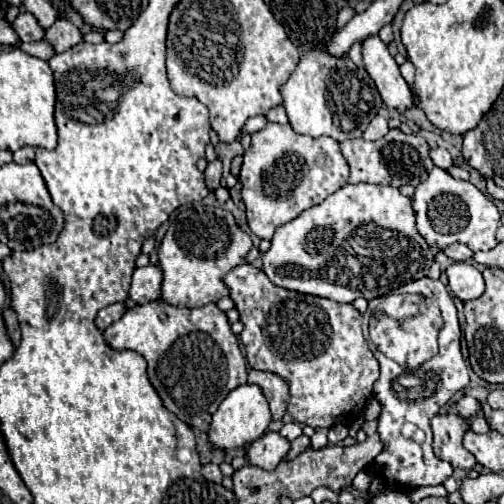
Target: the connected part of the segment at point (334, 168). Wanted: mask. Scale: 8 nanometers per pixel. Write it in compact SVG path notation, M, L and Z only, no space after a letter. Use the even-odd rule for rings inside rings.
M267 124L263 130L251 134L251 146L243 154L239 174L251 232L261 240L271 240L279 226L291 222L303 210L319 206L327 196L343 188L347 178L349 166L335 140L299 138L291 128Z

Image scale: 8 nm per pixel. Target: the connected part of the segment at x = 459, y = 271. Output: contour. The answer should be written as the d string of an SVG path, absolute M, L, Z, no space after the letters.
M455 262L447 268L447 276L449 276L449 288L451 292L461 300L461 302L469 302L479 298L485 292L485 282L481 272L469 264L469 262Z

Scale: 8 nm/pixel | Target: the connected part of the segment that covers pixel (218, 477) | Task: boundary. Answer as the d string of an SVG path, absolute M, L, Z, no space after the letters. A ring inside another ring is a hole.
M205 464L205 466L201 468L201 474L203 474L209 482L221 484L221 480L223 480L223 474L221 474L221 470L219 470L217 464Z

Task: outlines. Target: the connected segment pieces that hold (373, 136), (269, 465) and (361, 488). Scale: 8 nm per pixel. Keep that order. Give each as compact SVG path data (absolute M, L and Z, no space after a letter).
M375 116L375 118L369 122L367 130L363 132L363 138L365 138L365 140L379 140L379 138L383 138L387 132L389 132L387 120L385 120L383 116Z
M269 432L247 448L247 460L249 464L259 466L263 470L275 470L277 464L285 460L287 452L289 452L289 442L281 438L277 432Z
M361 470L361 472L355 476L355 480L353 480L353 488L355 488L357 492L365 492L365 490L369 488L371 480L373 480L373 476L369 474L369 470Z

